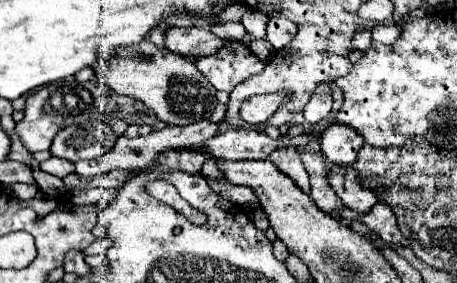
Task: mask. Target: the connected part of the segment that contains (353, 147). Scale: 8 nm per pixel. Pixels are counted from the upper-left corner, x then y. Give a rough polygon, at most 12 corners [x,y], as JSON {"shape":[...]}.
{"shape":[[348,126],[322,132],[318,142],[326,160],[354,164],[364,144]]}

